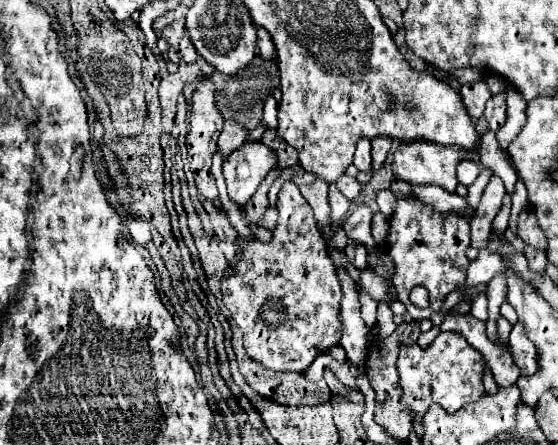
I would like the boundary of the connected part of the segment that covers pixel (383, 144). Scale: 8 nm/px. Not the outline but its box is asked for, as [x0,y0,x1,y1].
[372,136,392,169]

